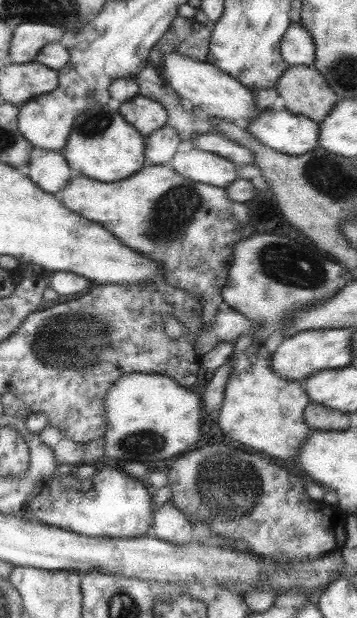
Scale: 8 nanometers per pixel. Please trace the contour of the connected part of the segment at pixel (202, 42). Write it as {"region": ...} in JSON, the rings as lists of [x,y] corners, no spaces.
{"region":[[[177,16],[150,50],[147,61],[152,63],[157,73],[161,73],[163,57],[171,53],[184,54],[186,57],[206,62],[213,24],[200,24],[194,18]]]}

